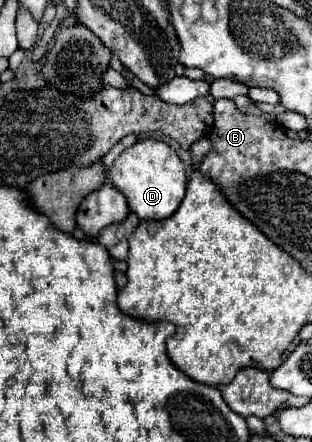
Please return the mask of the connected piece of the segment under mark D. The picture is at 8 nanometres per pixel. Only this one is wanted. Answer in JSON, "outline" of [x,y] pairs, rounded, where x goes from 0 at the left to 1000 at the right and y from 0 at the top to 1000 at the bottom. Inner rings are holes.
{"outline":[[[449,317],[385,348],[346,389],[359,416],[372,416],[410,452],[410,471],[449,489],[449,498],[526,498],[545,493],[596,434],[596,385],[571,348],[513,317]]]}

